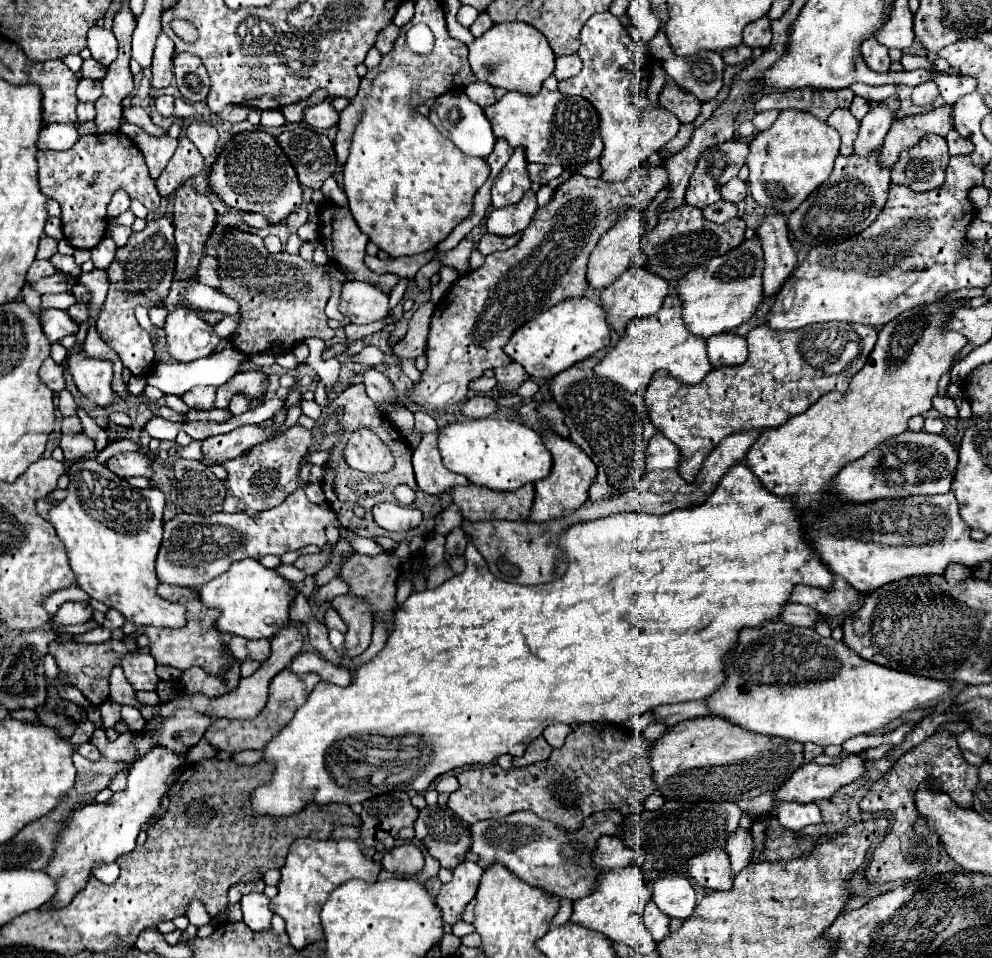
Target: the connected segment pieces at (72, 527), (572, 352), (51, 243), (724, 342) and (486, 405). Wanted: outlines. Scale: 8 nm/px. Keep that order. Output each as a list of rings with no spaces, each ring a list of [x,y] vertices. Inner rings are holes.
[[[95,460],[73,464],[69,478],[67,498],[53,506],[49,516],[65,544],[77,586],[91,598],[119,610],[125,620],[137,626],[183,628],[187,624],[185,606],[163,600],[157,594],[155,558],[163,534],[163,492],[133,488]]]
[[[587,296],[567,298],[539,316],[525,322],[509,342],[503,346],[503,352],[511,356],[513,362],[521,364],[533,378],[553,378],[555,374],[571,368],[573,364],[595,356],[611,344],[611,330],[605,322],[603,308]]]
[[[43,238],[41,244],[39,244],[37,258],[45,258],[45,260],[49,260],[55,252],[57,252],[57,240],[55,240],[55,238]]]
[[[719,334],[707,340],[707,352],[713,368],[737,366],[747,360],[747,342],[737,334]]]
[[[477,394],[473,398],[469,398],[463,408],[461,408],[461,414],[467,416],[467,418],[487,418],[489,414],[493,414],[497,410],[497,404],[493,398],[487,398],[485,394]]]

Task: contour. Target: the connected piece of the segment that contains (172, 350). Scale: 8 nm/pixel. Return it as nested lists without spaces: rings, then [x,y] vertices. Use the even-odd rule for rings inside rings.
[[[175,308],[169,312],[165,322],[165,336],[167,354],[181,364],[213,354],[221,342],[221,336],[215,334],[205,320],[199,320],[199,316],[187,308]]]

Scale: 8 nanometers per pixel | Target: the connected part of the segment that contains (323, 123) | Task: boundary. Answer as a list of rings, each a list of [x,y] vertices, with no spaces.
[[[325,100],[313,108],[307,108],[303,110],[305,114],[305,122],[313,128],[333,128],[337,122],[339,122],[339,112],[331,106],[331,100]]]

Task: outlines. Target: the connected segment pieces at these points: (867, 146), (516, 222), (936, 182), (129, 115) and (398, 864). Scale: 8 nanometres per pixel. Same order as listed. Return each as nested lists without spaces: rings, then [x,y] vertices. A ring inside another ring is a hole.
[[[881,102],[877,108],[871,108],[867,116],[861,120],[859,136],[855,140],[855,154],[867,156],[871,150],[877,150],[883,144],[891,124],[893,112],[887,108],[885,102]]]
[[[527,190],[521,202],[509,206],[509,208],[499,208],[493,210],[487,218],[487,232],[495,236],[513,236],[521,230],[525,230],[537,210],[537,200],[535,192]]]
[[[925,136],[919,146],[901,152],[891,168],[891,182],[903,184],[915,192],[939,188],[945,182],[949,162],[947,142],[941,136]]]
[[[129,106],[123,110],[123,122],[129,122],[129,124],[135,124],[139,128],[143,128],[145,132],[149,132],[151,136],[163,136],[165,130],[151,124],[151,118],[149,114],[143,110],[143,108],[137,108],[137,106]]]
[[[403,844],[403,846],[395,846],[393,850],[389,850],[383,856],[381,864],[387,872],[415,874],[415,872],[419,872],[419,868],[423,868],[423,854],[417,846]]]

